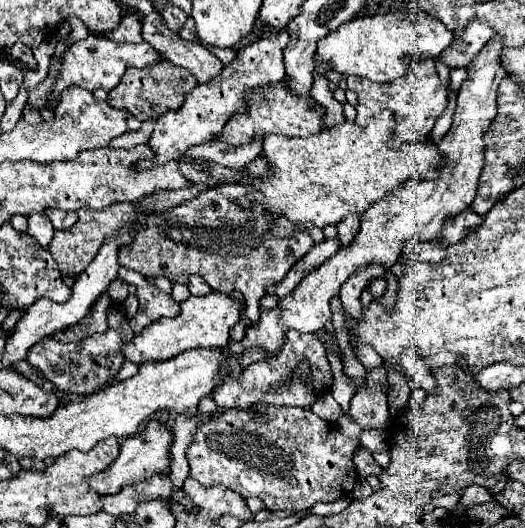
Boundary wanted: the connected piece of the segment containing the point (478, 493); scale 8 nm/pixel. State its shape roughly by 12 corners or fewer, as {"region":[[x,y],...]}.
{"region":[[478,485],[466,487],[460,499],[468,507],[490,499]]}

